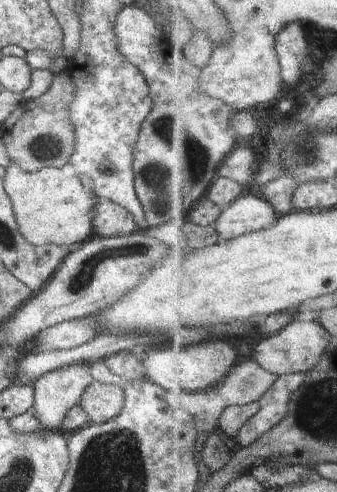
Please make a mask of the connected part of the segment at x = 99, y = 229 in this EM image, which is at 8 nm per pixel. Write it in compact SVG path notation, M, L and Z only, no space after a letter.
M110 201L96 204L92 219L93 234L98 237L118 237L140 232L132 215L121 206Z

